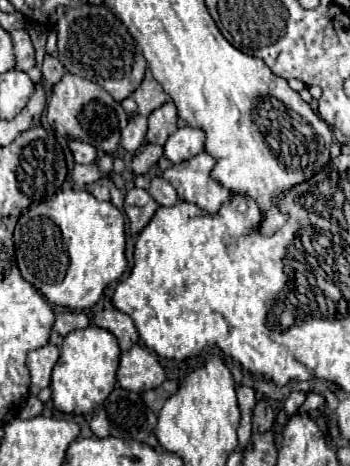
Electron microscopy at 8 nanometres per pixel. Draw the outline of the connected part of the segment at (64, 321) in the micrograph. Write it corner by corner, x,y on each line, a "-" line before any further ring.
63,311
57,315
57,321
53,325
53,343
59,345
59,339
65,339
65,335
73,329
81,329
81,327
87,327
89,325
89,319
85,313
81,311

